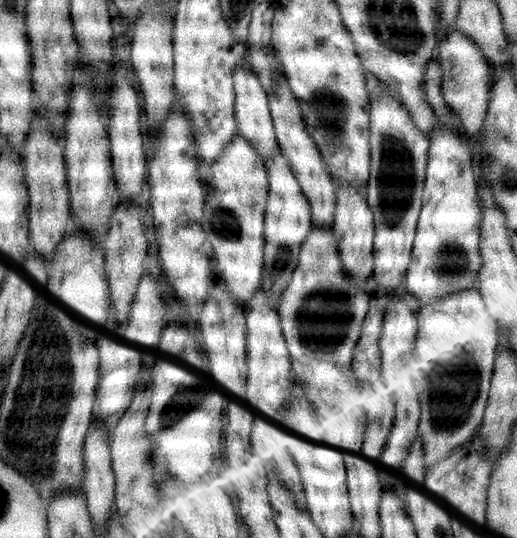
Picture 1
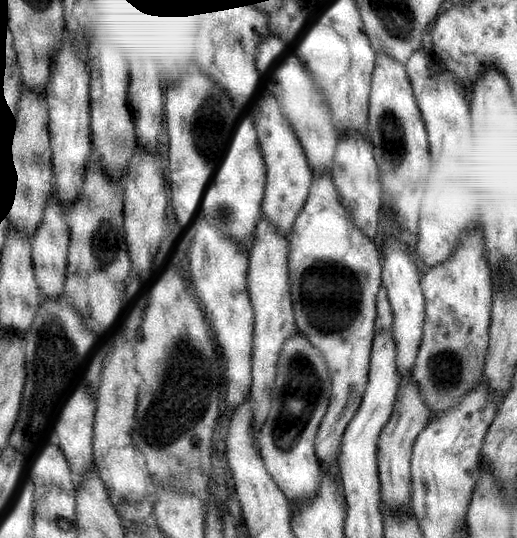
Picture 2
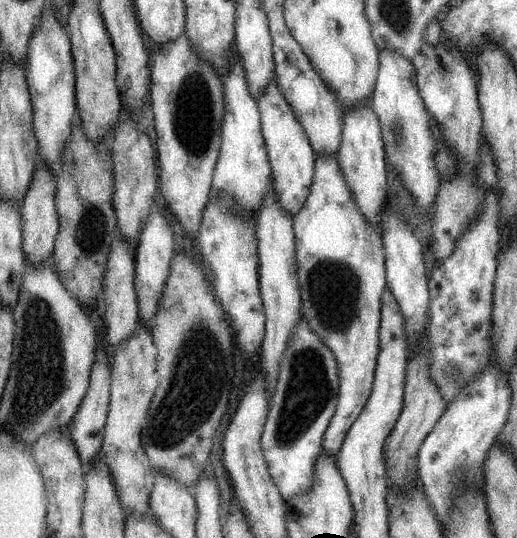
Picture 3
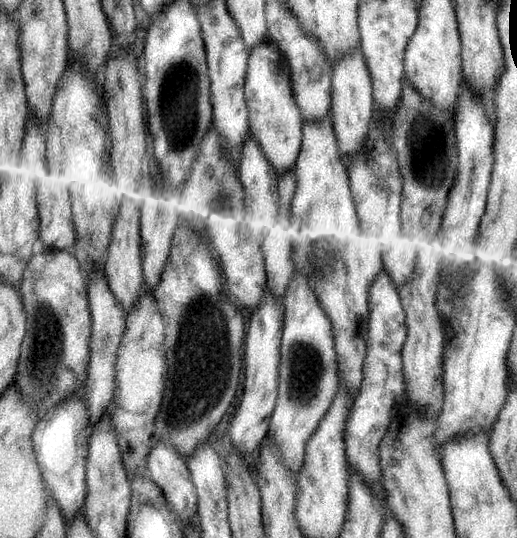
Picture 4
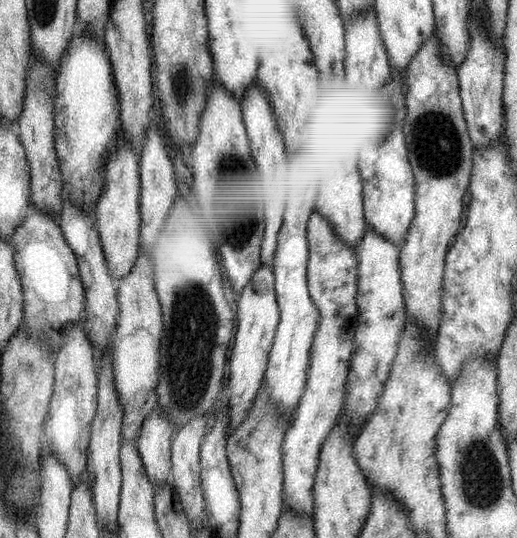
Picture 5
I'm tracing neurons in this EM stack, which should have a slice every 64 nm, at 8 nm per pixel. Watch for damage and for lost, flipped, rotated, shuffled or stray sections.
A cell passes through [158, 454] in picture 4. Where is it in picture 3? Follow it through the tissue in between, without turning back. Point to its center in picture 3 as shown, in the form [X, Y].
[173, 507]

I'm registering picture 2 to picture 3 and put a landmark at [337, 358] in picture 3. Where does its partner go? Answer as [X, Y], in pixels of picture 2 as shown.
[330, 353]

